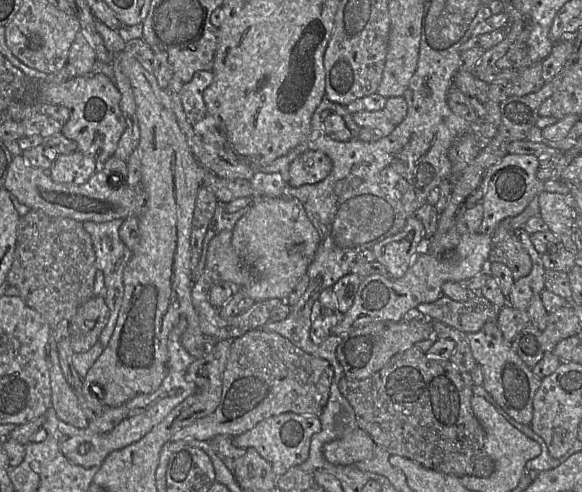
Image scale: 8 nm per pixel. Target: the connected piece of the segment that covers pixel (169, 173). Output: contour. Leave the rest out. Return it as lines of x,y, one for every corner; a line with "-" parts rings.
125,50
118,54
118,61
120,63
123,73
127,76
127,78
130,81
136,103
136,115
140,132
139,144
137,147
140,153
140,160
141,160
142,175
140,184
143,186
144,190
147,193
147,203
145,206
145,211
138,217
138,227
140,231
139,244
137,245
136,249
132,251
132,256
123,272
124,297
118,314
115,329
107,346
104,348
102,354
95,361
95,363
87,372
86,376
83,378
83,387
88,388
89,392
93,396
101,400
105,406
109,407
118,407
139,394
153,393
160,387
168,371
167,368
168,335
170,331
174,328
174,326
178,323
181,317
184,317
186,319
187,326
185,331
181,335
180,342
181,345
184,347
184,349
195,360
200,359
205,355
205,353
208,351
209,346
212,346
215,343
213,341
218,341
218,340
208,340
201,332
199,326
199,319
192,304
192,297
191,297
193,283
190,269
190,260
191,260
190,236
192,231
193,213
195,209
198,190
203,185
204,168
195,159
192,151
190,150
190,147
187,144
185,135
183,134
177,123
176,116
174,114
172,107
170,94
166,90
161,89
158,85
155,76
146,71
146,69
144,69
144,67
139,63
139,61

